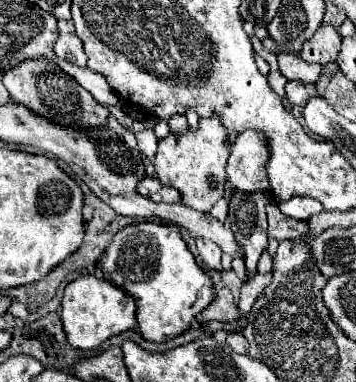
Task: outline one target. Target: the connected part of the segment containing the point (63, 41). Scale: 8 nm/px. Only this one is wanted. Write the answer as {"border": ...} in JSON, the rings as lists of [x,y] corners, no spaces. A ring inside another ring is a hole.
{"border":[[[61,33],[55,41],[55,55],[79,67],[87,65],[87,55],[83,51],[83,43],[77,37],[77,33]]]}

